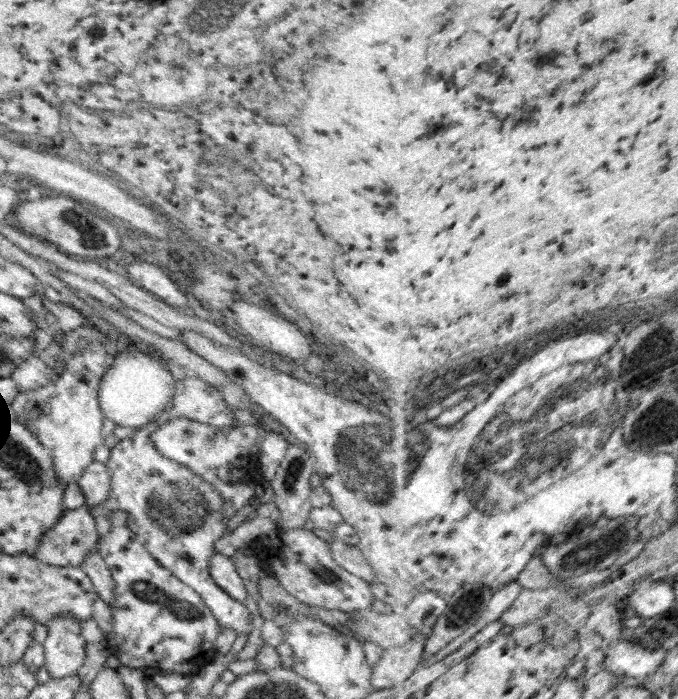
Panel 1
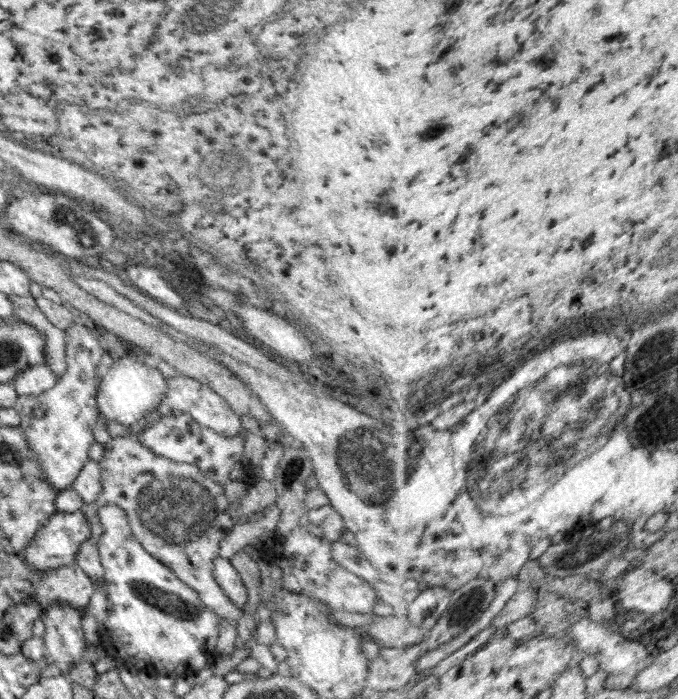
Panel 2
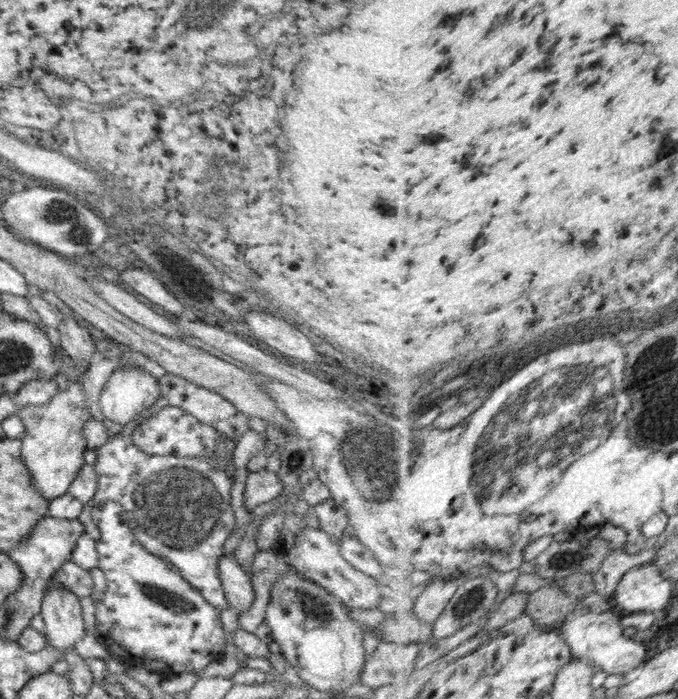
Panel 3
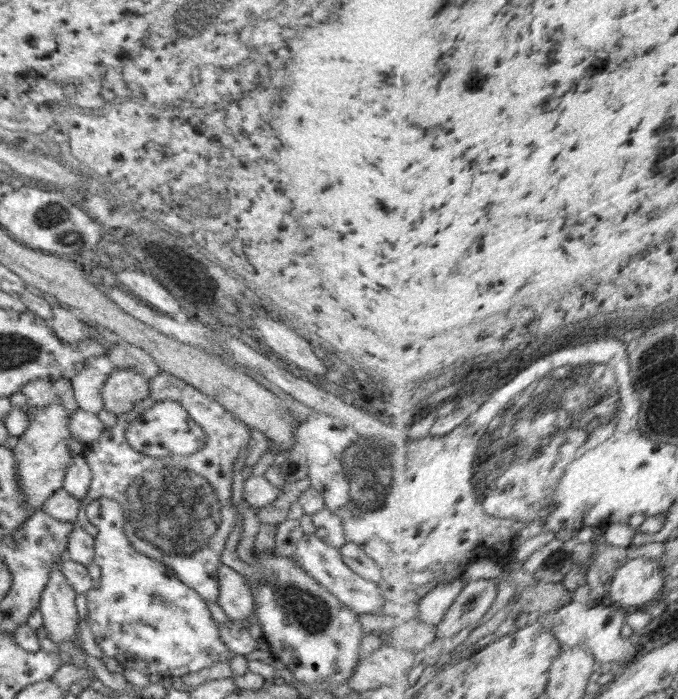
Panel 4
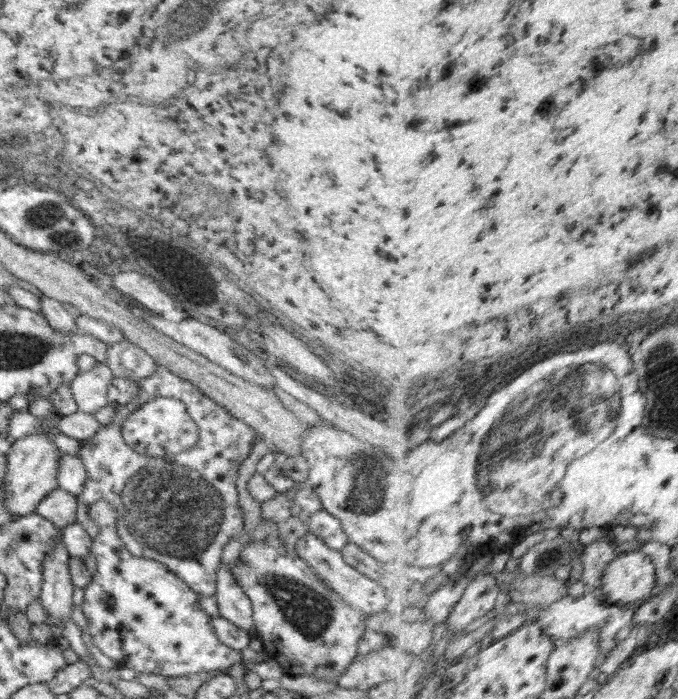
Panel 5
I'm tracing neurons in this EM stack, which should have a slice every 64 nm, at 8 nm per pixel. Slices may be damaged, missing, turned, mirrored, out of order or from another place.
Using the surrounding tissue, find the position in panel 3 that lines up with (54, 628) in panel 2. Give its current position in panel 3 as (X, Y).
(55, 624)

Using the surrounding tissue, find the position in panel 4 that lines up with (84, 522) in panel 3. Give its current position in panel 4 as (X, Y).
(83, 520)

